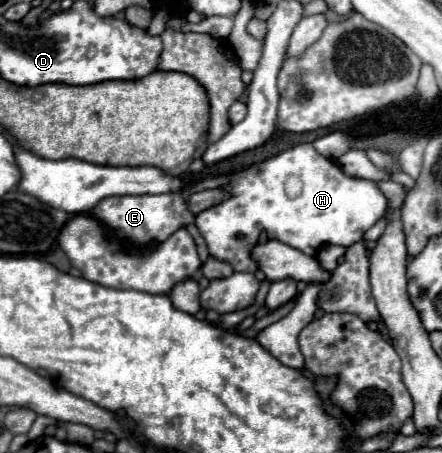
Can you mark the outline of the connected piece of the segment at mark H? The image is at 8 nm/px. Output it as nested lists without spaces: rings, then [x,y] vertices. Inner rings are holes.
[[[296,144],[274,158],[232,174],[226,190],[232,198],[200,212],[196,216],[196,226],[210,254],[230,262],[238,272],[258,270],[258,264],[250,258],[250,248],[262,232],[266,232],[268,238],[276,238],[314,256],[326,244],[348,248],[362,240],[364,232],[386,212],[386,196],[378,190],[376,182],[346,176],[340,166],[318,154],[312,144]],[[288,176],[298,176],[302,180],[302,190],[296,198],[286,196]]]

